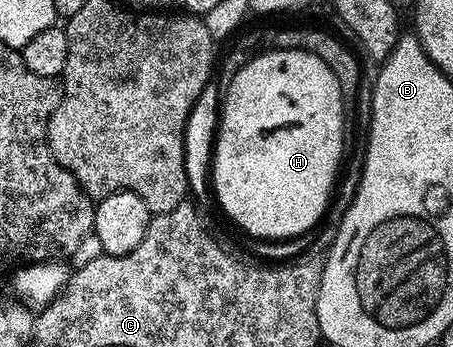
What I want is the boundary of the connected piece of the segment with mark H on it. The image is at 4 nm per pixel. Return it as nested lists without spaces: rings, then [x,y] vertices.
[[[269,49],[261,53],[255,54],[253,59],[249,59],[241,67],[241,71],[237,71],[233,75],[233,83],[229,83],[229,87],[225,90],[221,97],[221,112],[218,118],[217,136],[214,140],[213,152],[213,191],[215,187],[215,197],[219,200],[219,205],[223,208],[223,213],[236,225],[239,229],[244,229],[251,237],[260,237],[263,241],[287,241],[290,237],[299,237],[302,233],[307,233],[319,220],[323,217],[323,212],[327,209],[327,200],[331,197],[331,188],[335,185],[335,172],[339,169],[339,160],[343,157],[343,116],[345,110],[343,108],[343,100],[341,99],[341,87],[337,83],[337,75],[333,75],[333,71],[329,71],[329,63],[325,63],[325,59],[317,59],[317,55],[313,55],[308,49]]]

